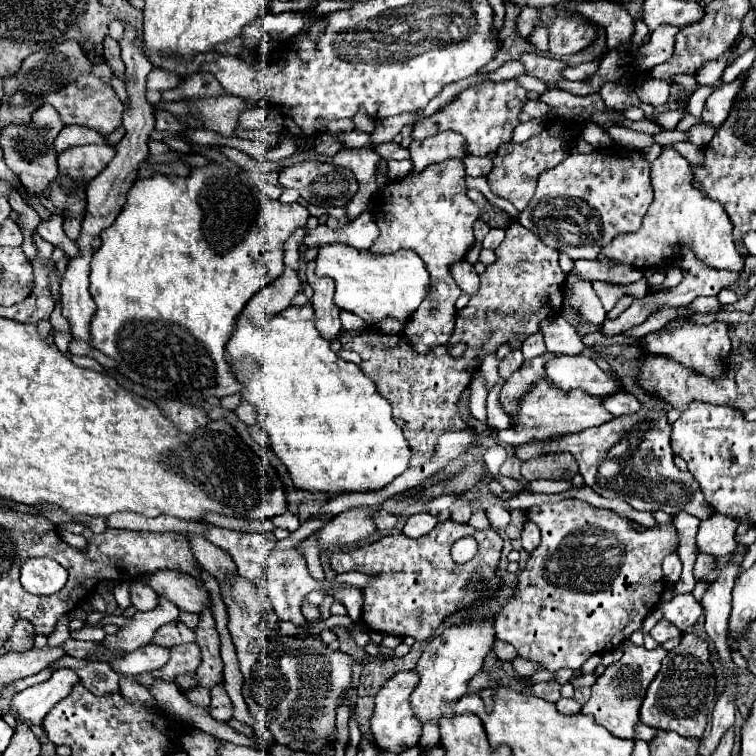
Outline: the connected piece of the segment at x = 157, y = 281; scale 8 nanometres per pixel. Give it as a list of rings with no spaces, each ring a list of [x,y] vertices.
[[[209,162],[207,166],[191,168],[189,176],[185,176],[185,178],[153,174],[149,178],[139,178],[133,182],[121,214],[117,216],[113,226],[109,226],[109,228],[105,228],[105,232],[101,232],[101,246],[93,254],[91,274],[89,274],[89,282],[91,282],[89,290],[97,304],[97,312],[91,320],[91,344],[93,344],[93,348],[101,350],[103,354],[107,354],[109,358],[113,358],[119,364],[119,368],[117,368],[119,374],[123,374],[125,378],[129,378],[137,384],[145,384],[151,390],[165,392],[165,396],[173,396],[173,398],[179,398],[189,404],[197,404],[197,402],[205,400],[205,396],[223,398],[229,394],[241,394],[243,386],[237,380],[233,380],[233,376],[229,374],[229,368],[227,368],[227,360],[225,360],[225,344],[229,342],[231,332],[235,328],[235,318],[241,314],[247,300],[255,292],[259,292],[263,286],[267,286],[269,282],[277,280],[283,274],[283,270],[285,270],[283,244],[293,234],[293,230],[299,226],[305,226],[307,218],[309,218],[307,208],[303,208],[301,204],[297,204],[297,202],[281,204],[277,200],[265,198],[265,194],[261,190],[257,190],[257,188],[253,190],[253,188],[255,186],[249,182],[249,178],[243,170],[235,170],[235,168],[231,170],[219,162]]]

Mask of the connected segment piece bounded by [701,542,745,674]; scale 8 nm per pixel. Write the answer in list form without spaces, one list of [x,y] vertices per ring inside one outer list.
[[[743,544],[733,550],[733,558],[721,566],[721,574],[707,586],[701,606],[705,610],[705,632],[717,646],[717,654],[721,656],[721,662],[729,670],[729,674],[735,672],[735,664],[731,660],[731,654],[727,650],[725,638],[727,638],[727,624],[729,624],[729,614],[731,614],[731,588],[739,576],[739,568],[743,562]]]

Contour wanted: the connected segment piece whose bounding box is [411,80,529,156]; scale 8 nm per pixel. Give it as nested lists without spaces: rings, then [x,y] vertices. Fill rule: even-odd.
[[[503,80],[503,82],[481,82],[475,86],[469,86],[463,90],[453,102],[449,102],[445,108],[441,108],[437,114],[417,122],[413,126],[411,138],[429,138],[439,132],[451,130],[465,138],[467,152],[473,156],[487,156],[489,152],[495,152],[497,146],[503,142],[509,142],[513,136],[513,130],[519,126],[519,114],[523,110],[523,104],[527,102],[527,90],[521,88],[515,80]]]

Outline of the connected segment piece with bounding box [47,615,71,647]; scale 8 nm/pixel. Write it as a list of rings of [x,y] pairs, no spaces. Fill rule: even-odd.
[[[68,615],[63,616],[63,618],[60,618],[55,630],[48,636],[48,647],[59,646],[65,640],[70,638],[70,632],[68,628],[70,621],[71,619]]]

